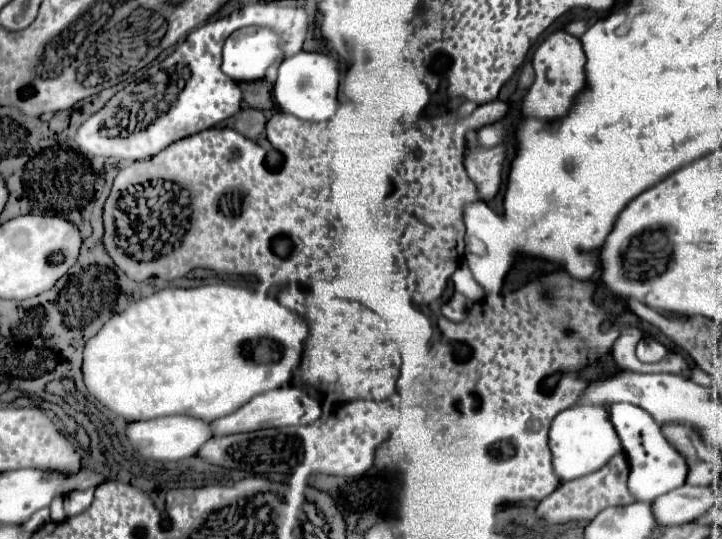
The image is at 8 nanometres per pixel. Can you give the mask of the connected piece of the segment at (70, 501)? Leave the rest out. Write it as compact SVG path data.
M95 488L69 492L67 498L65 498L65 502L63 502L65 514L67 516L75 516L75 514L81 514L83 510L87 510L91 506L91 502L93 502L93 492L95 492Z

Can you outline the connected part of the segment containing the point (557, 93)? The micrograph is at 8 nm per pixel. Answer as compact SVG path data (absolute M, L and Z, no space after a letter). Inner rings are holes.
M557 30L549 34L533 54L535 82L523 98L521 112L527 116L539 116L543 120L555 120L569 112L573 98L585 86L585 54L579 38L567 34L565 30Z

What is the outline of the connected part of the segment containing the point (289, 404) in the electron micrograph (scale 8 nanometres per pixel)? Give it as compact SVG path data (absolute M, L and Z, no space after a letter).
M283 386L283 388L275 388L269 392L257 394L247 404L243 404L239 410L213 420L211 430L213 430L213 436L227 436L227 434L237 434L237 432L253 432L253 430L261 430L261 428L313 424L319 418L321 418L321 404L315 398L307 396L303 390L299 390L295 386Z

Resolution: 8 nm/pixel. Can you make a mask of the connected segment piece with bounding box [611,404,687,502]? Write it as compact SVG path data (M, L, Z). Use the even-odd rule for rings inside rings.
M613 404L611 406L611 422L621 438L623 450L629 460L629 492L637 502L651 502L657 496L679 488L687 476L687 464L671 444L661 434L661 428L651 420L649 412L639 410L633 404Z

